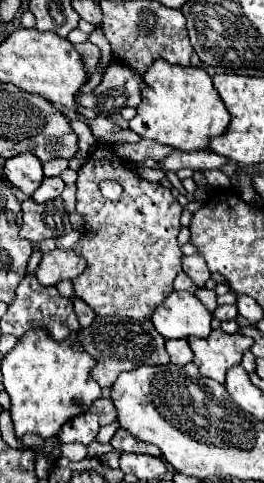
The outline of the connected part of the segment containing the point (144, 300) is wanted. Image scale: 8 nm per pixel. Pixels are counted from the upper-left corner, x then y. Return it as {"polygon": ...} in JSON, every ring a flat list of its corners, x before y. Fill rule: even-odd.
{"polygon":[[98,144,88,162,78,168,76,210,86,218,86,226,74,250,88,260,88,266,72,280,74,294,98,316,150,318,150,312,170,294,172,280,182,270,182,252,176,242,180,202,168,188,140,180,112,152,112,146],[108,178,124,186,120,202,110,202,100,194,100,182]]}

